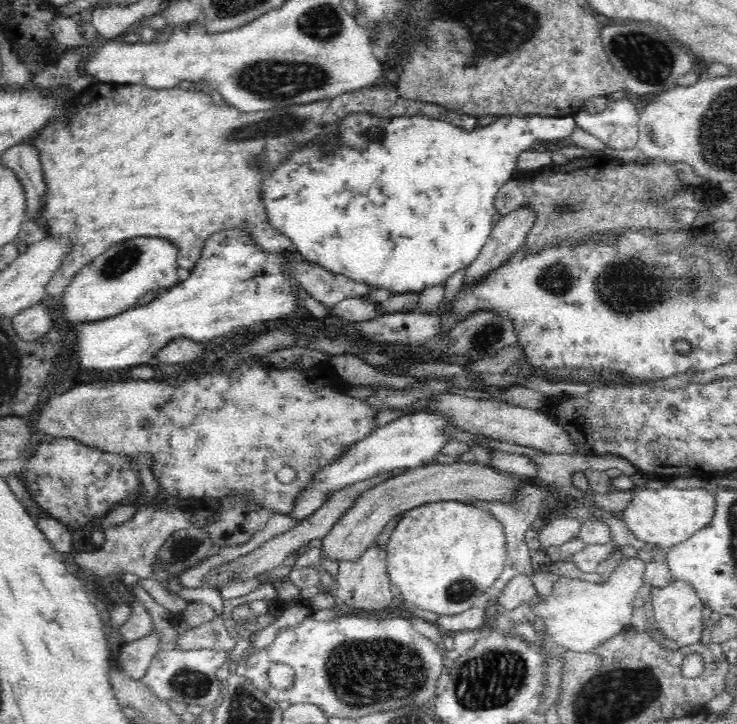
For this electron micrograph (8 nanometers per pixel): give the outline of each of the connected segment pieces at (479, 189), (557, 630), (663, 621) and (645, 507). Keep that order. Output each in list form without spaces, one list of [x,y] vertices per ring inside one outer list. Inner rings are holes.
[[[356,114],[348,116],[339,125],[342,148],[334,156],[326,156],[318,144],[310,144],[304,150],[292,152],[290,160],[286,160],[266,182],[261,186],[262,199],[266,205],[266,216],[270,225],[282,235],[286,236],[296,246],[296,250],[302,254],[306,261],[324,267],[327,271],[336,275],[344,275],[356,282],[363,282],[372,288],[386,288],[392,294],[422,292],[430,286],[442,285],[454,272],[470,266],[474,259],[480,255],[484,244],[488,241],[493,226],[495,198],[499,188],[507,184],[513,177],[517,168],[518,156],[522,152],[529,151],[535,140],[559,142],[568,136],[572,137],[577,130],[573,116],[546,117],[539,115],[504,116],[498,118],[489,126],[476,127],[472,131],[454,126],[442,120],[430,120],[420,116],[402,116],[394,119],[381,118],[368,114]],[[370,128],[381,128],[384,131],[378,140],[370,140],[367,131]]]
[[[626,557],[620,566],[601,584],[583,579],[560,579],[552,593],[544,597],[539,604],[529,602],[531,610],[541,619],[546,628],[549,643],[558,650],[578,653],[590,653],[600,647],[602,642],[614,639],[631,628],[633,600],[638,597],[644,585],[644,562],[638,557]]]
[[[674,579],[674,583],[665,588],[654,587],[650,601],[654,607],[657,627],[666,637],[674,640],[680,648],[696,644],[701,640],[705,604],[689,583]]]
[[[670,484],[662,489],[653,490],[646,487],[635,487],[633,498],[628,506],[620,512],[628,530],[636,538],[652,545],[658,545],[663,551],[675,544],[688,540],[695,532],[708,526],[715,511],[713,492],[704,488],[680,489]]]

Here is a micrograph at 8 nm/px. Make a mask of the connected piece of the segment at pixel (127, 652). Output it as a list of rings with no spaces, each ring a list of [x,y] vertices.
[[[152,632],[138,640],[124,644],[115,658],[126,675],[140,680],[150,668],[154,656],[161,651],[160,633]]]

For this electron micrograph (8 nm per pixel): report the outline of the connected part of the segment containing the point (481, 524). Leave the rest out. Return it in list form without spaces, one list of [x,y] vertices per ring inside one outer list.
[[[460,501],[428,503],[403,513],[386,544],[387,573],[405,601],[440,616],[453,616],[473,608],[474,602],[494,585],[507,558],[507,540],[502,523],[487,510]]]

